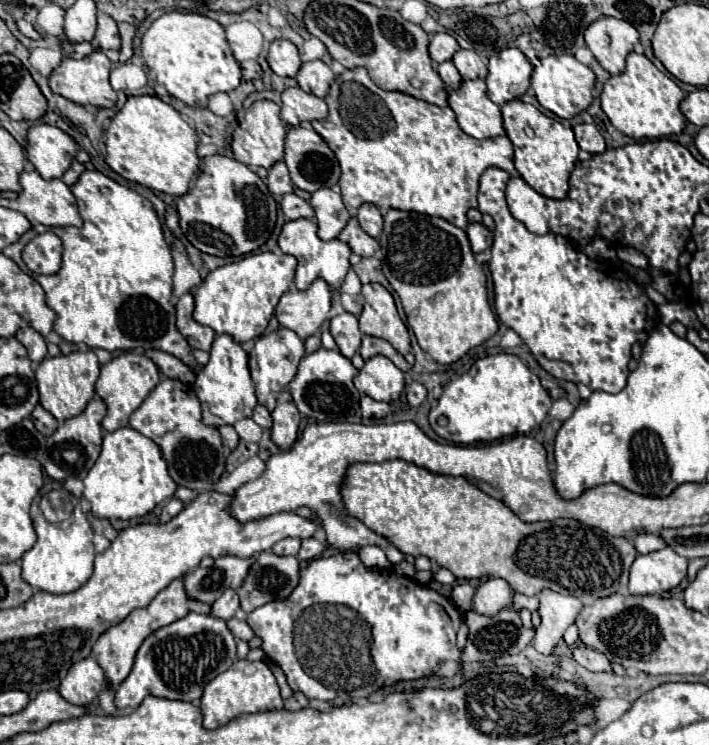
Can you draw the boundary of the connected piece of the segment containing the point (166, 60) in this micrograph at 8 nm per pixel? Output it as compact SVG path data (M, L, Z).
M164 12L142 36L142 58L156 82L190 108L206 108L208 96L232 92L240 84L242 70L228 46L224 28L202 14Z

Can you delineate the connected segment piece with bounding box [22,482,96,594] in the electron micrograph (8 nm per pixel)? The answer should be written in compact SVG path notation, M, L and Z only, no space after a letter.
M60 482L46 484L32 502L30 514L32 514L32 522L34 522L34 530L36 530L38 540L22 558L22 578L32 588L38 588L38 590L44 590L44 592L50 592L50 594L68 594L68 592L78 590L92 576L94 556L96 556L96 550L94 550L94 544L92 544L94 532L90 528L90 522L88 522L86 514L80 510L80 504L74 506L74 520L68 528L50 524L42 516L42 510L38 506L40 498L42 498L42 494L46 494L54 488L62 488L62 484Z

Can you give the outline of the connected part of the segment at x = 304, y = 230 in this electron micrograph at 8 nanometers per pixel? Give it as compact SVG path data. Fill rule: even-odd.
M292 220L286 222L282 228L282 234L278 238L278 244L282 248L284 254L292 254L298 260L298 268L296 268L296 286L298 290L306 290L314 280L322 278L326 280L328 286L334 288L334 292L340 290L340 286L344 284L344 278L350 270L350 246L340 242L340 240L330 240L324 242L318 238L318 226L314 220Z

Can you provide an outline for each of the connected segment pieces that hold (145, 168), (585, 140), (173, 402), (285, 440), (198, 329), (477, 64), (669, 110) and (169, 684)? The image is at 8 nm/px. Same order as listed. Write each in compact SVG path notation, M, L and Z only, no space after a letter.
M130 96L106 130L106 164L126 180L180 196L188 192L190 180L200 170L196 146L196 132L170 104L156 96Z
M576 124L574 134L576 134L576 142L578 142L580 150L584 150L588 154L602 154L606 150L604 136L600 134L600 130L594 124Z
M164 378L132 414L130 426L160 446L168 472L178 486L186 486L196 492L208 492L222 476L226 456L218 428L202 424L200 400L192 394L192 390L194 388L190 384Z
M282 390L278 396L278 406L272 412L274 426L272 426L272 440L282 448L290 448L296 442L298 426L300 426L300 412L290 396L288 390Z
M192 294L180 296L180 300L176 304L176 310L178 310L178 322L176 324L178 324L180 334L186 338L186 342L192 348L198 348L198 350L210 350L216 332L212 328L208 328L208 326L198 324L192 318L192 310L194 310L194 298L192 298Z
M458 50L454 54L452 62L456 64L456 68L458 68L458 72L462 74L464 80L486 78L486 74L488 74L486 64L480 60L480 56L474 50Z
M628 54L626 70L618 76L610 76L602 88L600 102L602 110L610 122L622 134L640 140L640 138L664 138L670 134L682 134L686 128L686 118L680 112L680 102L684 100L682 88L664 72L660 72L644 54Z
M190 612L186 618L176 620L156 632L152 632L140 646L136 662L128 678L118 686L114 704L120 710L138 708L146 696L158 696L168 700L196 702L202 696L204 686L218 674L226 672L236 660L236 642L226 622L216 616L204 616Z

